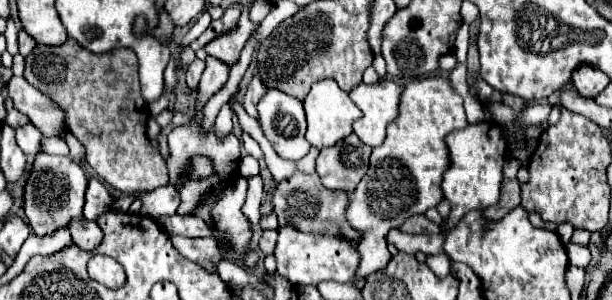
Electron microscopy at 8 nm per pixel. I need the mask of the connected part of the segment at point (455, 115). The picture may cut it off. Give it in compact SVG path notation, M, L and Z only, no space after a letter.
M430 76L422 80L410 82L400 100L400 116L388 126L384 142L372 150L372 162L368 174L360 180L358 188L350 194L350 206L346 210L348 222L362 234L362 240L358 244L360 252L360 266L356 270L356 280L366 278L368 274L374 274L378 270L384 270L392 254L386 248L386 234L390 228L398 228L406 218L412 214L424 214L428 208L436 208L440 200L444 198L442 194L442 174L450 166L450 156L444 138L460 128L466 128L466 114L462 96L452 88L450 78L446 76Z

